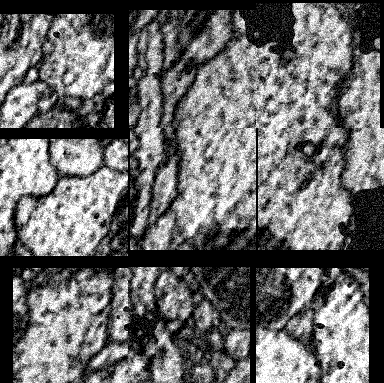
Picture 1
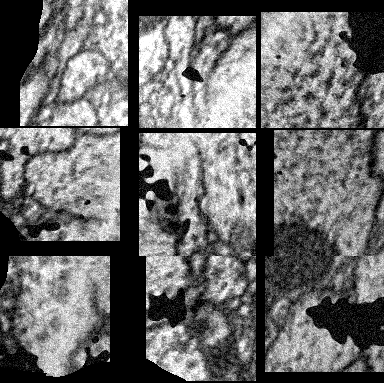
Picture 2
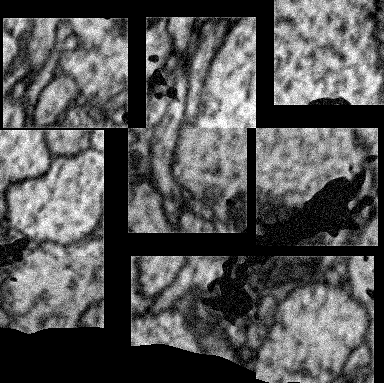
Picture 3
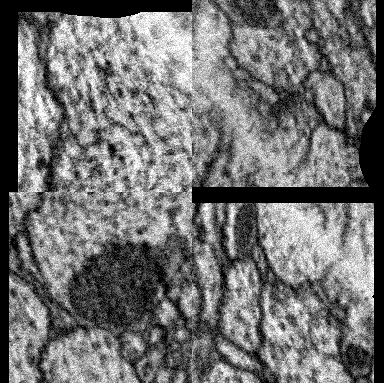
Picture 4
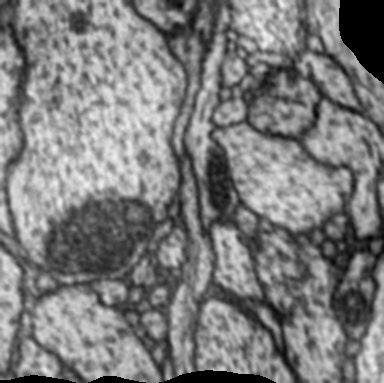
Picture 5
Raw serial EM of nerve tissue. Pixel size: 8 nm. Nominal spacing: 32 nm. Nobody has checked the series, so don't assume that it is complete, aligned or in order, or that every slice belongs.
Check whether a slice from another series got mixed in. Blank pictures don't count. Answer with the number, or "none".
none

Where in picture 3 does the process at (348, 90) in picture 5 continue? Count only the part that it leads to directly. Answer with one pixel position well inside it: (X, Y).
(62, 92)

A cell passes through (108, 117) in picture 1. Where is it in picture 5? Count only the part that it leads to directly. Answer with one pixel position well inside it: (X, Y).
(234, 68)

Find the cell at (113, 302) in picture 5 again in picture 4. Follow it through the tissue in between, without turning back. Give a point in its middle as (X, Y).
(134, 348)

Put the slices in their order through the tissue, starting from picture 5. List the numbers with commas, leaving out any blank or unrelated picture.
5, 1, 4, 2, 3

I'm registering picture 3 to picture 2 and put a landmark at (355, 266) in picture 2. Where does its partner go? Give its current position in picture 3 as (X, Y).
(348, 265)

